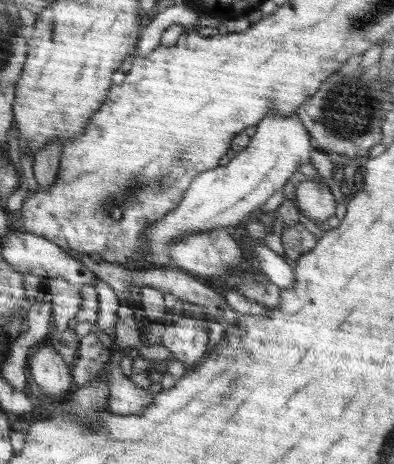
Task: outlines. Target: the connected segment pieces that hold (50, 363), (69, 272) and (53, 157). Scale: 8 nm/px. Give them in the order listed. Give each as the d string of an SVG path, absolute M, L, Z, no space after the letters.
M45 344L28 361L32 380L50 399L64 399L64 394L68 394L72 386L72 376L66 364L57 349Z
M18 225L6 233L5 238L2 238L1 248L5 260L9 264L22 272L34 274L42 284L49 284L52 279L64 278L68 284L72 284L78 289L82 286L94 287L99 280L98 275L84 266L82 262L62 251L59 245L46 240L45 237L23 232Z
M53 140L41 148L34 157L33 173L38 186L48 189L56 181L56 173L59 169L63 142Z

